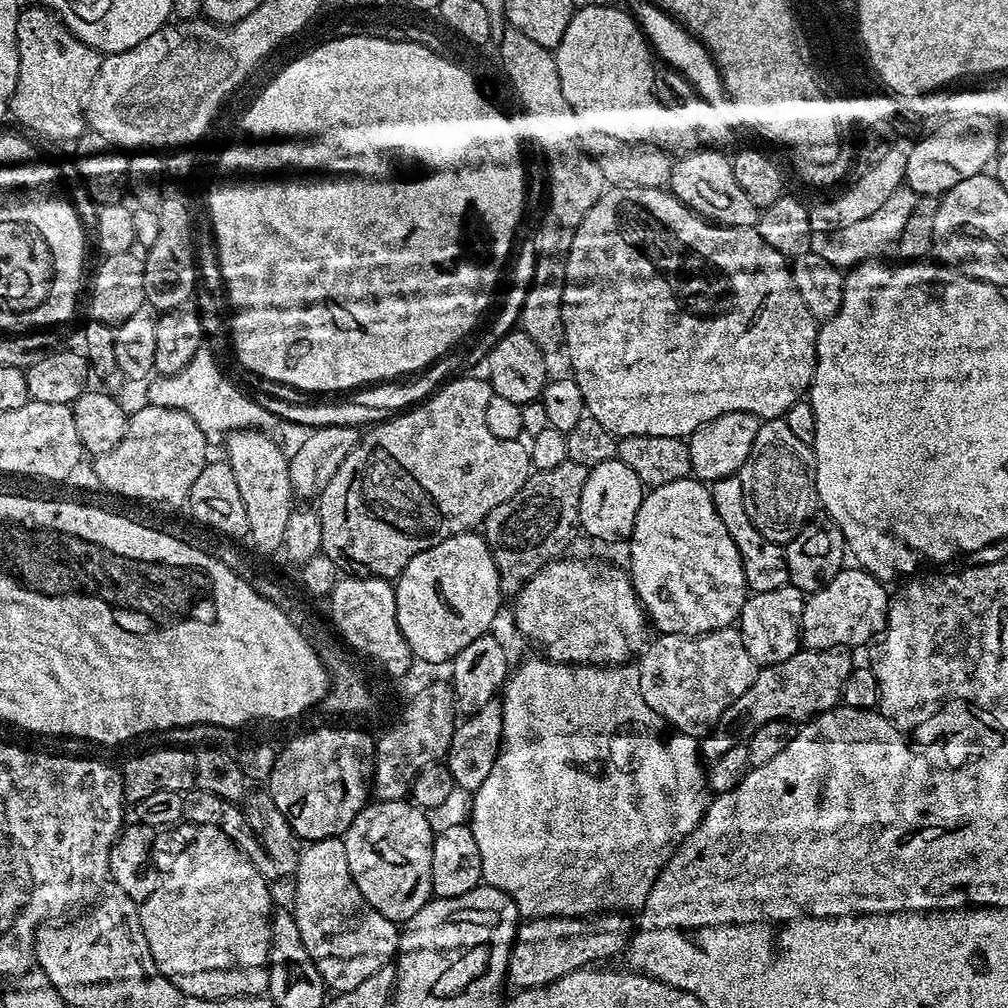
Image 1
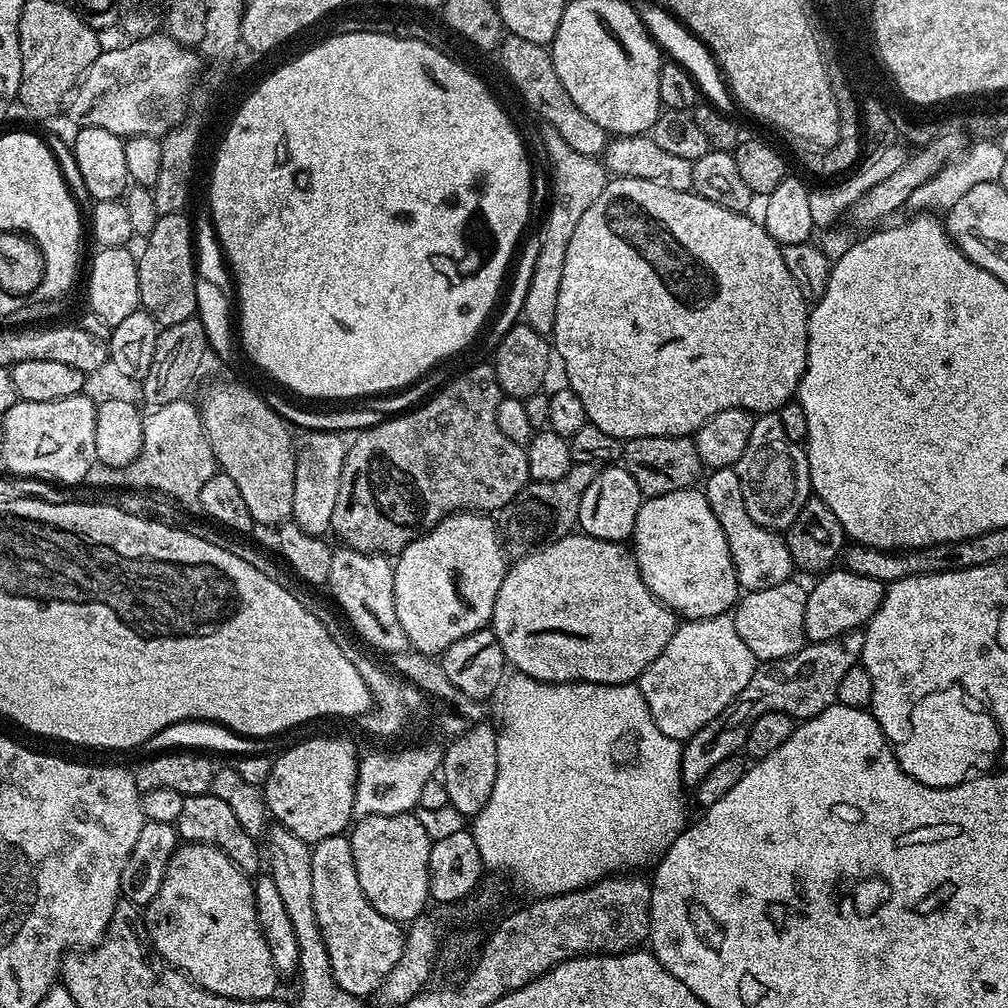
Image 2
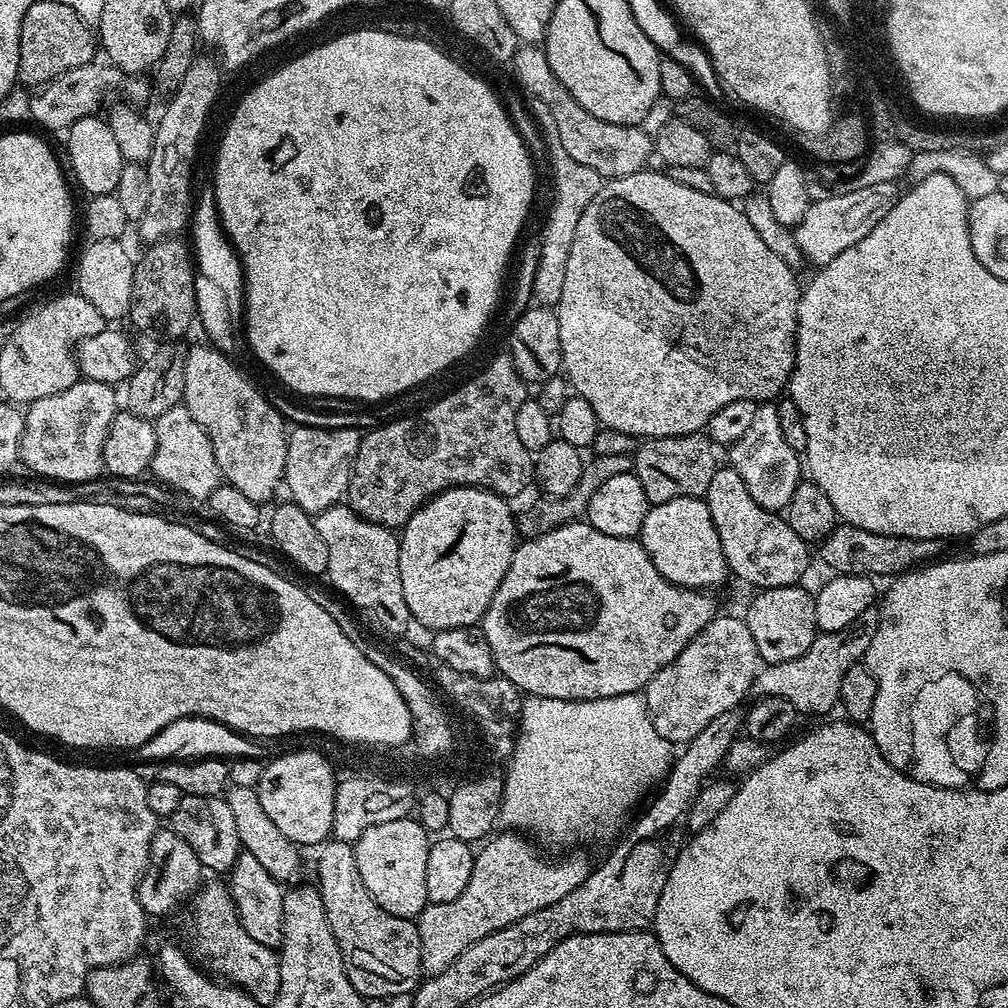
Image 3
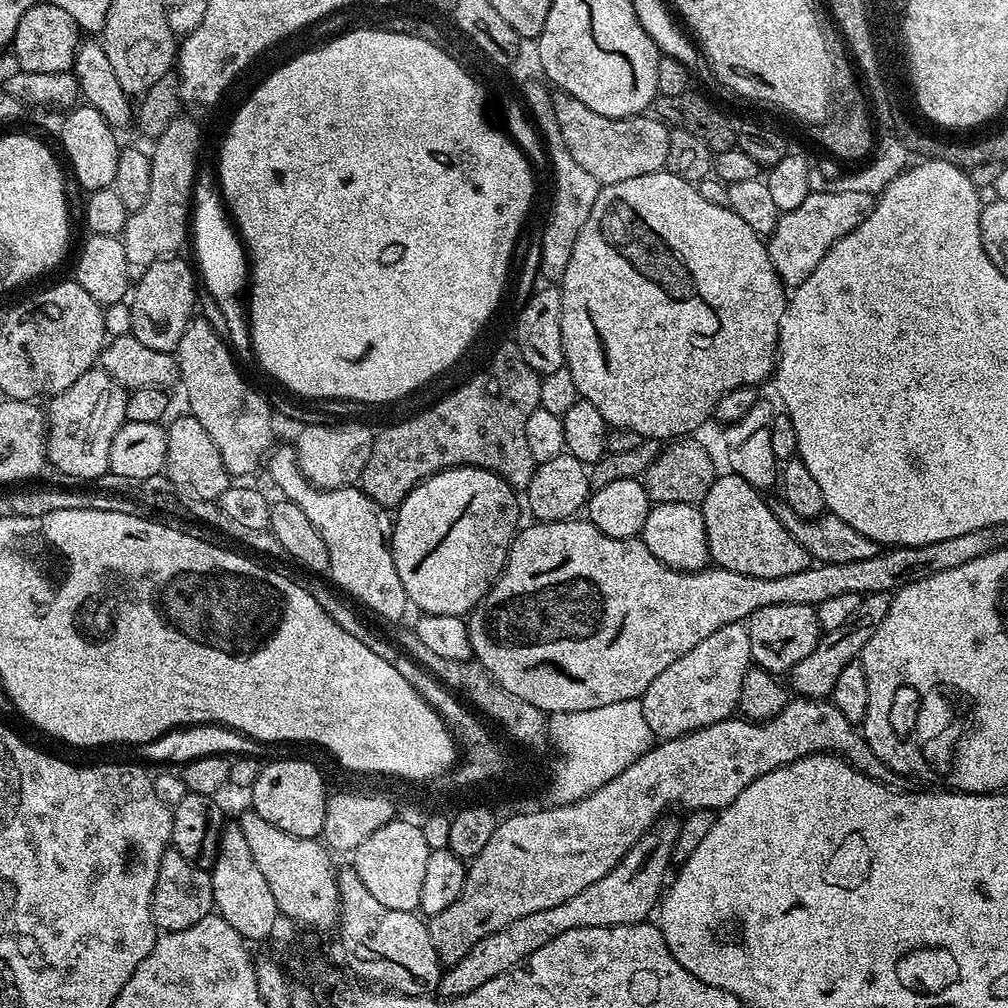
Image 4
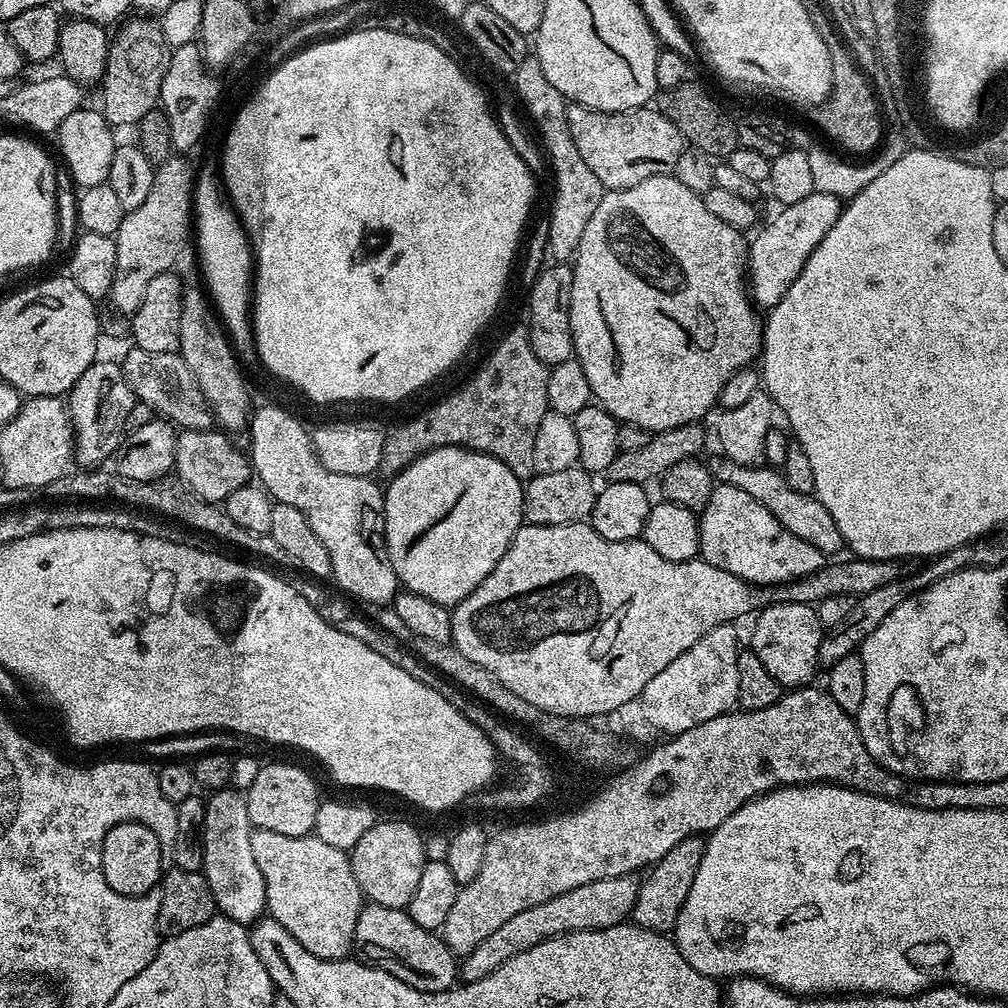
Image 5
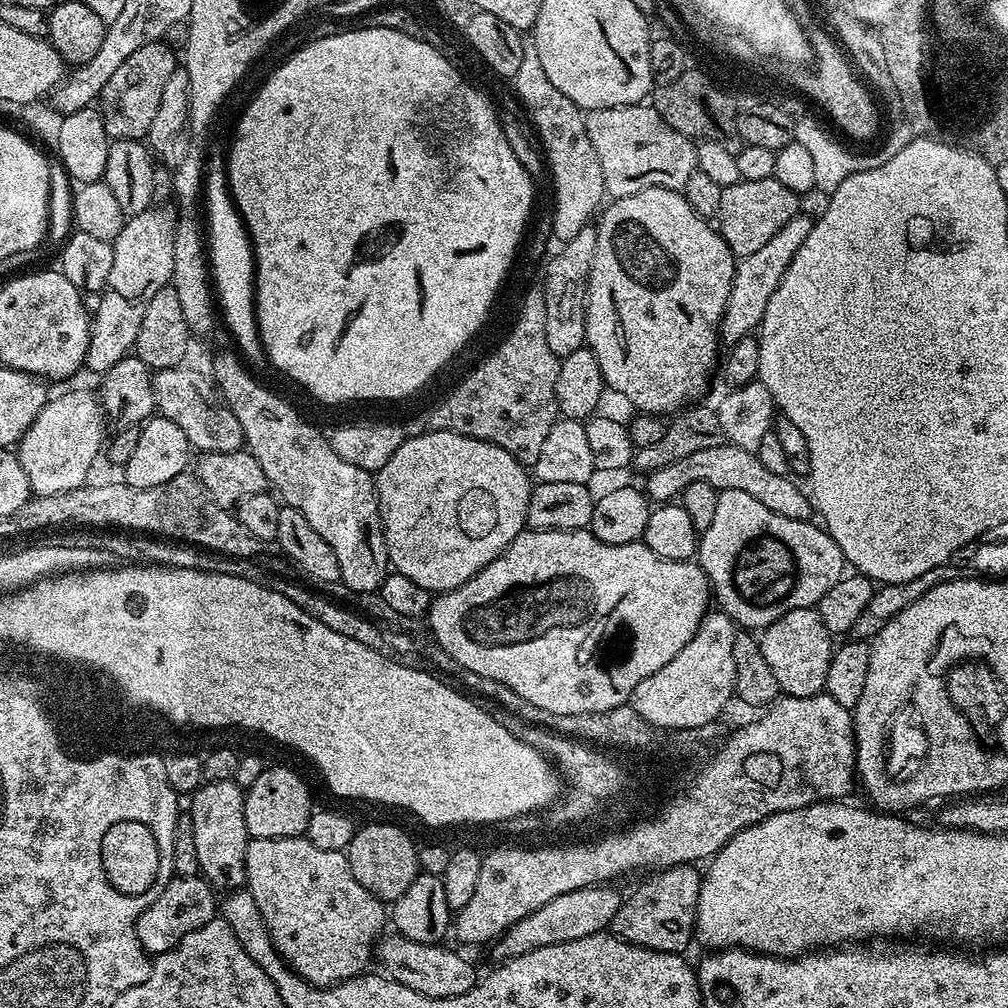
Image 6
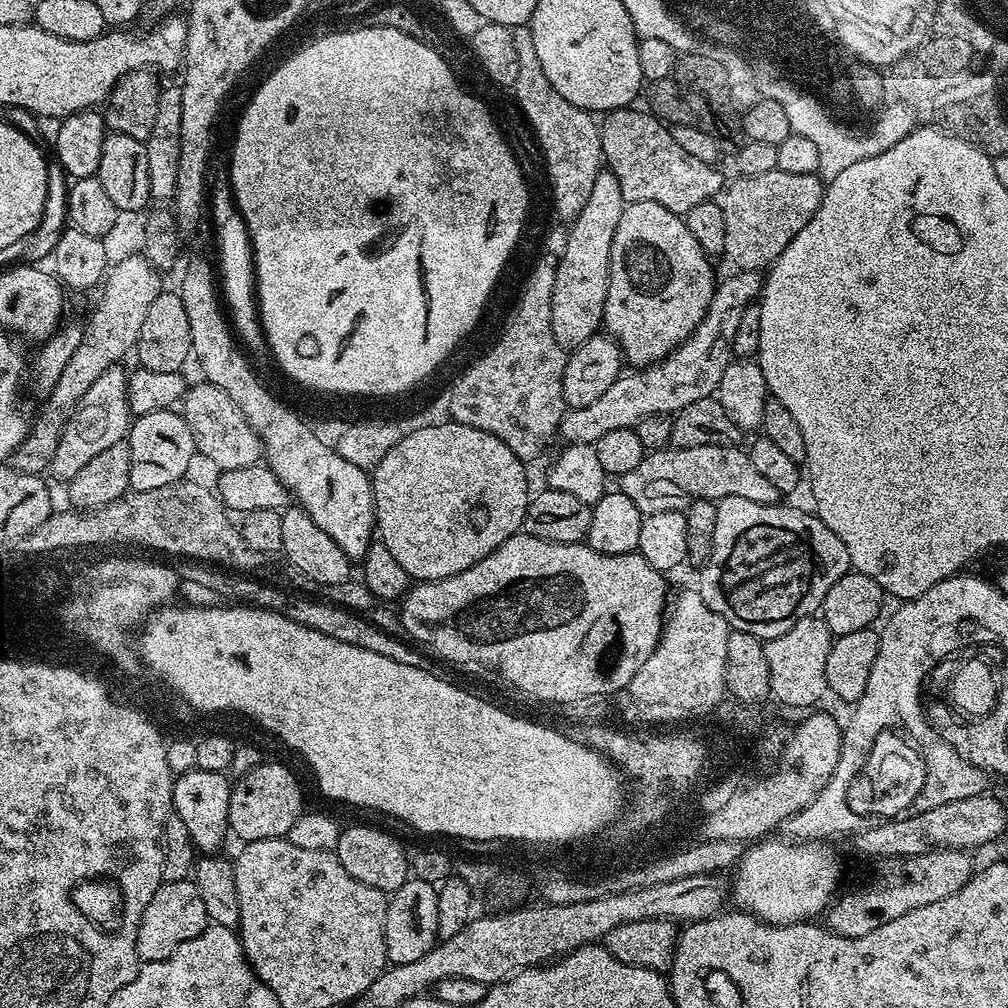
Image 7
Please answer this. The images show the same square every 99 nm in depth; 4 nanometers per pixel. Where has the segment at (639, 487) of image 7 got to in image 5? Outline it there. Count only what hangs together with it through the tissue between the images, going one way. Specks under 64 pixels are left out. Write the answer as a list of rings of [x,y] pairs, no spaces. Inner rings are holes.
[[[727,458],[719,459],[711,461],[710,471],[713,477],[719,483],[738,486],[738,490],[746,490],[746,494],[762,502],[762,506],[766,506],[766,510],[770,510],[770,514],[774,514],[774,518],[778,518],[778,522],[782,522],[782,526],[786,526],[790,534],[798,534],[802,542],[810,542],[810,546],[825,554],[845,547],[842,530],[838,530],[830,510],[826,510],[826,506],[822,506],[822,502],[814,494],[798,494],[798,490],[792,489],[781,469],[771,466],[742,466]]]

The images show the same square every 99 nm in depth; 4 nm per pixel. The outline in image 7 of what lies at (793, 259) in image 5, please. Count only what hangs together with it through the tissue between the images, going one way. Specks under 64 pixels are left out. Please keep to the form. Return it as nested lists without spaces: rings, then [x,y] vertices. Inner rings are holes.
[[[737,271],[736,276],[732,276],[729,280],[721,279],[716,286],[716,293],[714,294],[714,298],[710,300],[710,306],[706,310],[706,314],[702,318],[702,322],[698,322],[698,326],[695,330],[687,338],[679,344],[678,347],[669,354],[666,359],[660,360],[657,364],[650,364],[647,368],[642,368],[639,370],[628,370],[632,372],[625,371],[621,376],[616,379],[614,385],[610,386],[610,389],[606,390],[604,394],[602,394],[601,398],[598,398],[598,401],[592,402],[590,406],[580,407],[569,409],[563,419],[560,421],[560,431],[559,435],[563,438],[567,443],[580,443],[580,444],[595,444],[602,438],[603,434],[608,434],[613,430],[618,430],[622,428],[635,428],[636,424],[642,418],[646,418],[650,414],[675,414],[683,410],[686,406],[690,406],[690,402],[698,402],[698,398],[706,398],[707,396],[715,396],[716,388],[722,382],[722,374],[726,374],[726,366],[731,364],[734,357],[732,354],[732,343],[734,342],[734,334],[738,330],[738,322],[742,322],[742,314],[746,314],[746,310],[748,307],[753,304],[753,302],[761,295],[762,292],[762,276],[760,272],[742,272]]]

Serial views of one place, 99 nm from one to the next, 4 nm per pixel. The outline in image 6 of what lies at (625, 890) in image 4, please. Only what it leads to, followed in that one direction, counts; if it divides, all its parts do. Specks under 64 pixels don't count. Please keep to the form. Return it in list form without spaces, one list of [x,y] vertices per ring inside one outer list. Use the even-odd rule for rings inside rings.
[[[589,886],[558,894],[558,898],[546,902],[546,906],[538,906],[534,914],[526,914],[526,918],[518,918],[518,922],[511,924],[495,941],[492,956],[496,962],[513,960],[542,946],[574,942],[574,938],[586,938],[595,932],[605,931],[614,914],[618,914],[621,899],[621,893],[616,893],[612,886]]]

